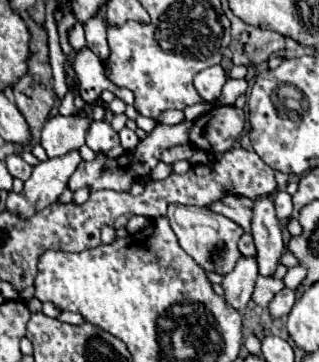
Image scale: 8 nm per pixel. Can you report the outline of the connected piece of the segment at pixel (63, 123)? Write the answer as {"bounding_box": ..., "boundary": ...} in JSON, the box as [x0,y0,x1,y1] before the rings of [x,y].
{"bounding_box":[40,115,90,159],"boundary":[[[86,115],[50,117],[42,129],[42,141],[40,141],[48,159],[62,157],[70,151],[78,151],[84,145],[88,125],[90,125],[90,117]]]}

